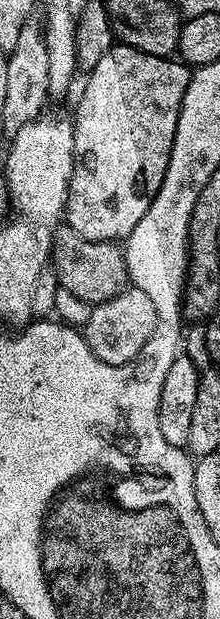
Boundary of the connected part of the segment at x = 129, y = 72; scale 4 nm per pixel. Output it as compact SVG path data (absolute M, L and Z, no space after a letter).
M113 45L87 72L88 84L80 95L80 104L74 114L76 164L68 190L67 226L90 241L127 240L134 225L138 225L146 209L150 209L162 185L162 177L166 177L166 165L174 145L174 129L178 125L178 113L189 76L189 68L175 58L151 55L123 45Z

